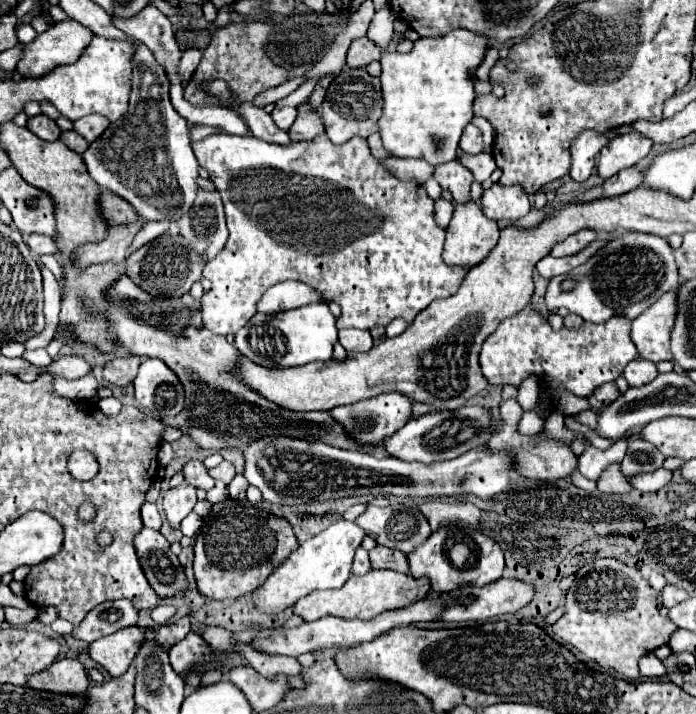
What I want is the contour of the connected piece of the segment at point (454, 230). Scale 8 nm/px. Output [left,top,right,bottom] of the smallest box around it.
[442,202,500,270]

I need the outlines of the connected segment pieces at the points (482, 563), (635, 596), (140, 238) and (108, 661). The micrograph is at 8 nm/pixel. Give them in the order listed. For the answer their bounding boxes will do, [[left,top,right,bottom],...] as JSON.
[[408,524,504,592],[552,558,678,680],[130,222,170,252],[88,626,144,676]]

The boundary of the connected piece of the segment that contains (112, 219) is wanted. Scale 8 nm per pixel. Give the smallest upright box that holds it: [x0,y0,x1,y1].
[100,192,138,226]

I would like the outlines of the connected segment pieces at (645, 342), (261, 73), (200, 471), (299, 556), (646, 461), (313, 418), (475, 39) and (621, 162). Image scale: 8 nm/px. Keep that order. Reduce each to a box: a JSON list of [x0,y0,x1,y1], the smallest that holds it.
[[632,290,678,362],[184,22,286,104],[184,460,214,490],[252,520,366,614],[622,438,664,476],[108,276,384,452],[380,30,488,166],[598,130,652,180]]

